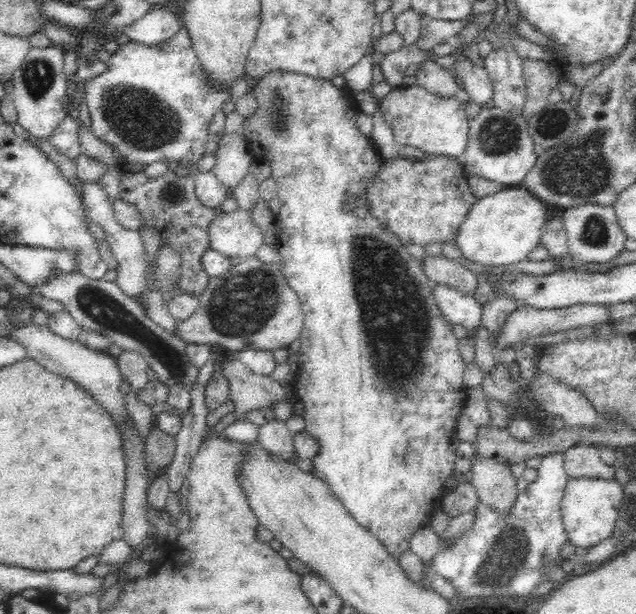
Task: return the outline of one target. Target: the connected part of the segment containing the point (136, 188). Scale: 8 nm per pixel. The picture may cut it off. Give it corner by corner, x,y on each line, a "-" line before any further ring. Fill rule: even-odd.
167,170
159,177
149,178
145,172
124,172
119,184
121,199
131,203
141,214
142,227
156,227
160,247
172,249
180,257
176,284
169,286
171,296
190,294
199,296
207,287
210,277
203,269
201,257
209,249
209,225
216,216
212,207
202,206
195,193
195,180
186,171

